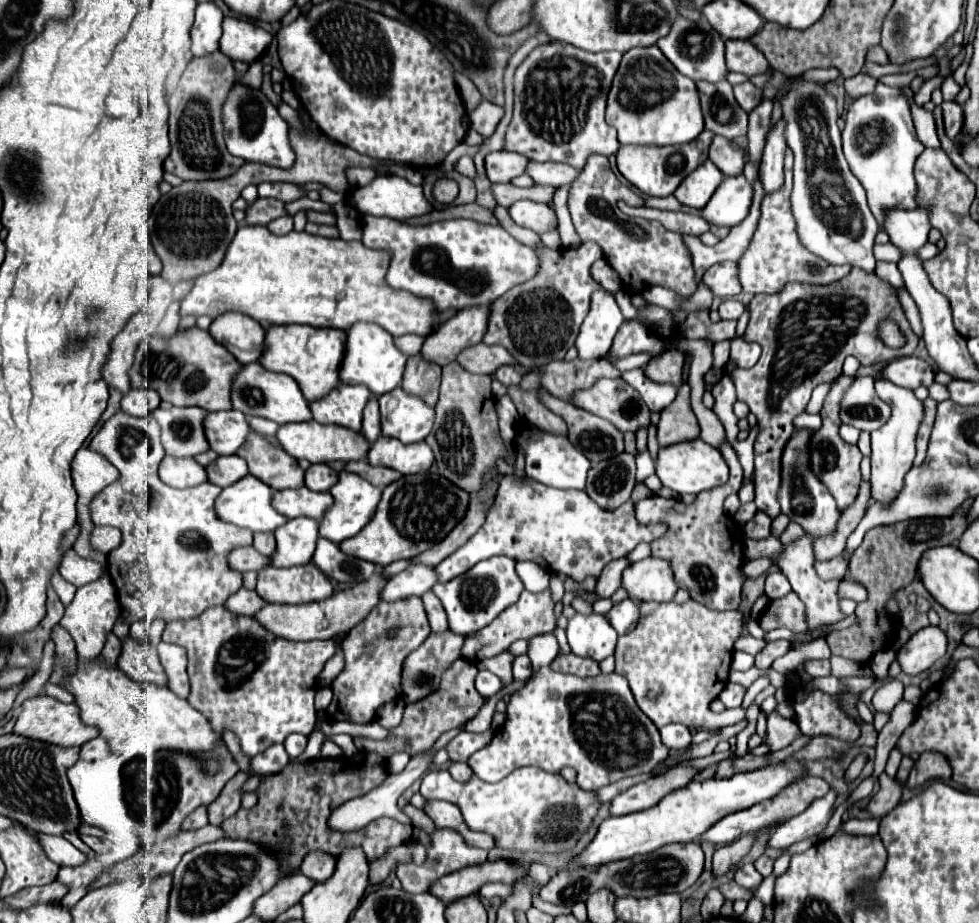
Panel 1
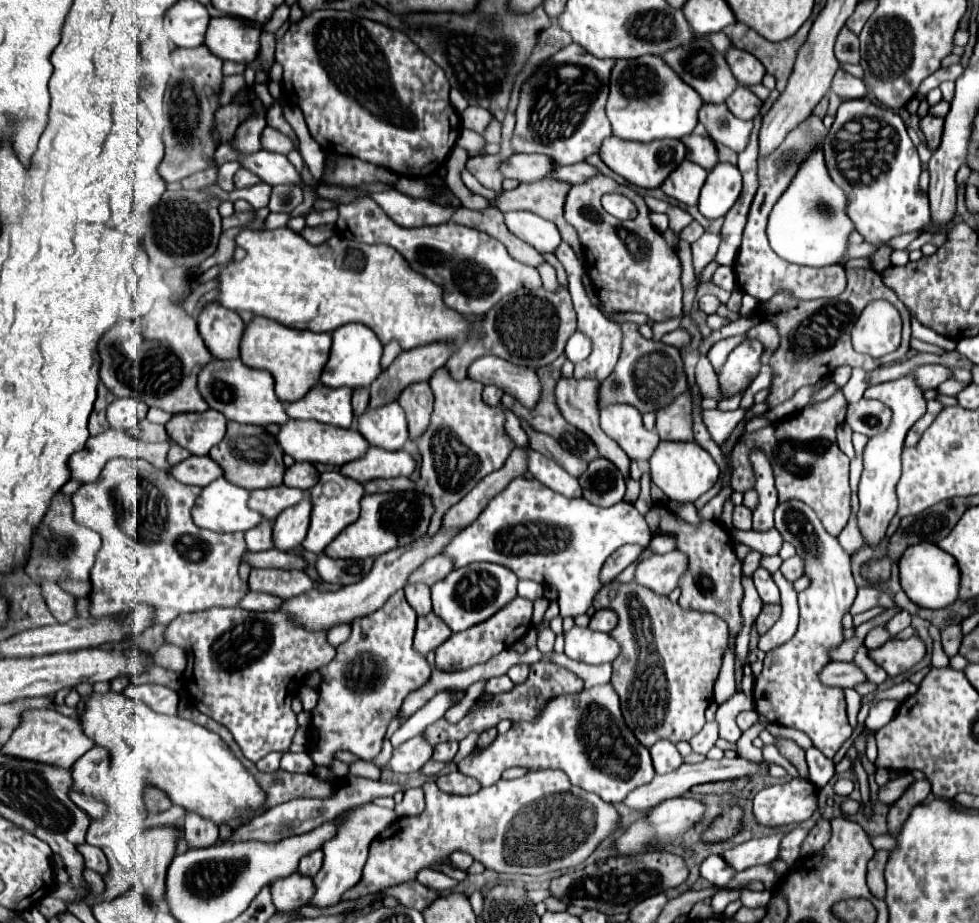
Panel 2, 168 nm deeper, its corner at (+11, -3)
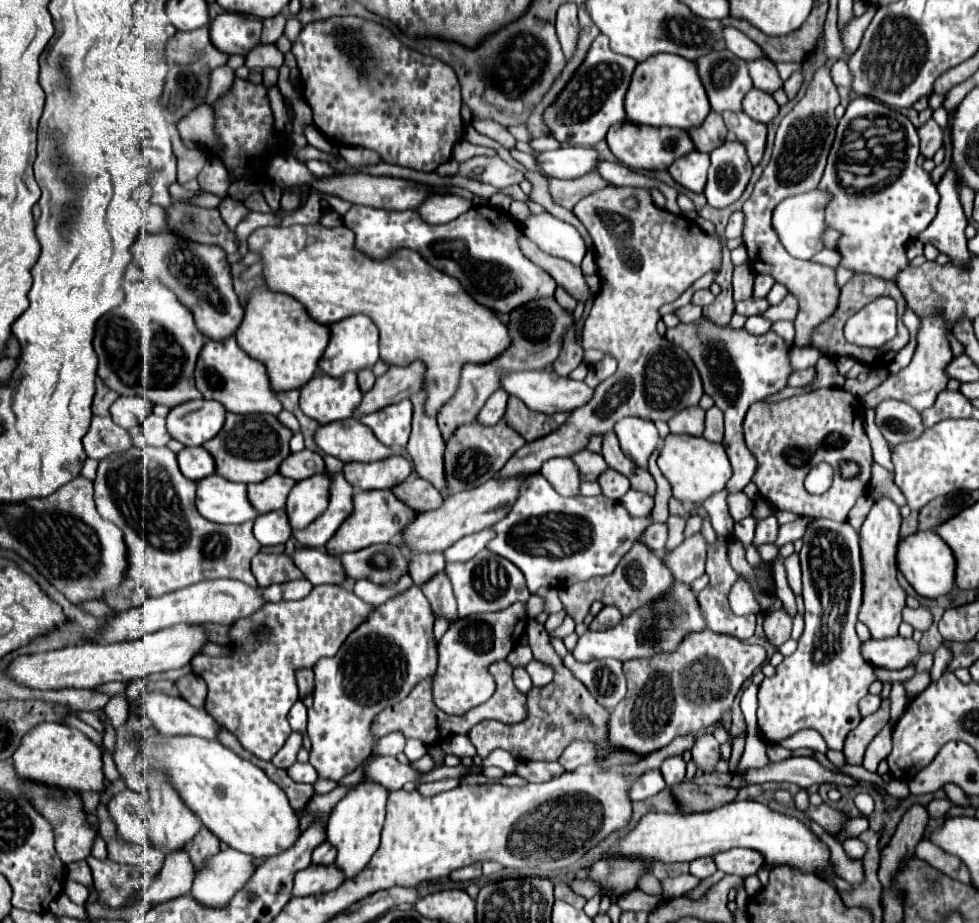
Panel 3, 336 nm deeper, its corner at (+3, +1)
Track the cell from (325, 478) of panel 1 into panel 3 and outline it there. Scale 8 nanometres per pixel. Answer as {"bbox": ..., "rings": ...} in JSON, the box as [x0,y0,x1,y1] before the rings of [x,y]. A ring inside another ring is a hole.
{"bbox":[279,449,325,481],"rings":[[[303,449],[299,453],[291,453],[283,461],[283,465],[279,465],[279,473],[283,477],[291,477],[295,481],[307,479],[307,477],[323,473],[323,471],[325,471],[325,463],[323,463],[321,455],[315,451],[309,451],[309,449]]]}

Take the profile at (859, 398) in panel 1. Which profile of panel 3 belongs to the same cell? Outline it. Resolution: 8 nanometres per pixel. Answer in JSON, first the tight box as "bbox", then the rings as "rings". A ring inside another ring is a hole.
{"bbox":[877,401,923,447],"rings":[[[883,401],[877,405],[877,427],[887,439],[889,447],[895,447],[903,441],[913,441],[923,433],[921,415],[903,401]]]}

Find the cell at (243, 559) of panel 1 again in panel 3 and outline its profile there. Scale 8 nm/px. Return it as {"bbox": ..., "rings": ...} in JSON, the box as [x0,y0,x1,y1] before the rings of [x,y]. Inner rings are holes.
{"bbox":[293,547,347,585],"rings":[[[301,547],[293,553],[293,561],[305,573],[305,579],[309,579],[313,585],[323,583],[339,585],[347,577],[343,573],[343,565],[339,565],[339,557],[333,557],[319,549]]]}

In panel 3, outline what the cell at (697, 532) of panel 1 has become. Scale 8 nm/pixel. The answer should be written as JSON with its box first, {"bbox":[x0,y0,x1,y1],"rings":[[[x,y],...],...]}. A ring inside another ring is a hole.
{"bbox":[699,539,755,641],"rings":[[[719,539],[715,547],[709,547],[707,553],[707,575],[709,575],[709,585],[699,593],[699,605],[703,609],[703,615],[707,619],[707,627],[719,635],[731,635],[737,637],[741,641],[751,639],[753,631],[755,631],[755,617],[747,615],[747,617],[737,617],[727,601],[729,589],[731,585],[737,581],[737,573],[731,569],[729,561],[727,561],[727,539]]]}

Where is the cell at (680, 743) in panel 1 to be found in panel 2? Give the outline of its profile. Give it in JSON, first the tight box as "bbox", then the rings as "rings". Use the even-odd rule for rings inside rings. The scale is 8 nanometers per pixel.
{"bbox":[649,741,683,773],"rings":[[[657,741],[649,751],[657,773],[671,773],[683,763],[683,757],[679,755],[677,747],[671,741]]]}

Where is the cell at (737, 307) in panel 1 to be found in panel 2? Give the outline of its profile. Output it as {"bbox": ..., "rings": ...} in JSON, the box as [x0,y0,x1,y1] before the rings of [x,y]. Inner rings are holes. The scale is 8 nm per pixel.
{"bbox":[699,295,721,315],"rings":[[[703,295],[703,297],[699,299],[699,309],[701,309],[701,311],[705,311],[707,315],[717,313],[719,305],[721,305],[721,301],[719,301],[715,295]]]}

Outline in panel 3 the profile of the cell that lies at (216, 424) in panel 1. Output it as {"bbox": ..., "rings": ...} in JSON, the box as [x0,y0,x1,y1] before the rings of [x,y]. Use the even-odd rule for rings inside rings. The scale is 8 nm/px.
{"bbox":[167,399,225,447],"rings":[[[195,399],[177,405],[167,415],[167,431],[187,447],[203,445],[213,439],[225,423],[225,409],[219,401]]]}

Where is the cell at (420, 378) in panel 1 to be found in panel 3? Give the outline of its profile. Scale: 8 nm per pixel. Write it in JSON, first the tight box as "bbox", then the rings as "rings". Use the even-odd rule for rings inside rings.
{"bbox":[405,391,445,491],"rings":[[[423,391],[415,393],[411,397],[411,403],[413,403],[413,431],[411,431],[411,437],[409,437],[405,451],[413,459],[417,475],[423,477],[425,481],[431,481],[431,485],[435,485],[435,489],[443,491],[443,445],[445,445],[445,441],[441,437],[437,421],[433,417],[427,417],[425,411],[423,411],[425,393]]]}

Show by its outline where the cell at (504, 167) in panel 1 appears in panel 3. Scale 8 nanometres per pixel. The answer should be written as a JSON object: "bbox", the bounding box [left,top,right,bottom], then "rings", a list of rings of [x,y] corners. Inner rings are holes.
{"bbox":[537,145,601,179],"rings":[[[565,145],[557,151],[541,153],[537,161],[549,177],[575,179],[575,177],[583,177],[583,173],[595,171],[595,165],[599,165],[601,159],[595,149]]]}

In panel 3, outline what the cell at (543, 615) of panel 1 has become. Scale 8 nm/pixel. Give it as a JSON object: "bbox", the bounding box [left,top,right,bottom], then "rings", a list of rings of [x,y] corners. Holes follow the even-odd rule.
{"bbox":[433,603,527,715],"rings":[[[515,603],[499,613],[473,613],[471,617],[459,617],[449,623],[449,629],[437,641],[437,671],[433,673],[433,701],[451,715],[463,715],[469,709],[481,705],[495,693],[495,679],[489,673],[489,665],[505,659],[509,651],[519,643],[527,627],[527,613],[523,603]]]}

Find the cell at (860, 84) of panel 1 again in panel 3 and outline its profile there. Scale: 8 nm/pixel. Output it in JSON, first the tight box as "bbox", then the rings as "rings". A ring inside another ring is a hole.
{"bbox":[831,61,851,87],"rings":[[[837,61],[831,69],[831,77],[833,77],[837,87],[849,87],[851,85],[851,75],[849,75],[847,61]]]}

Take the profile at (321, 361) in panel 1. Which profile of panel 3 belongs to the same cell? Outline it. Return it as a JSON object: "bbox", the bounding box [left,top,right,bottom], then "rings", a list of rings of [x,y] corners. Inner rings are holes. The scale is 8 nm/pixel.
{"bbox":[235,283,329,391],"rings":[[[261,283],[249,293],[245,315],[241,327],[235,331],[235,339],[251,359],[265,365],[275,391],[289,391],[301,389],[317,373],[317,361],[329,343],[329,327],[311,321],[303,305],[285,293],[267,293]]]}

